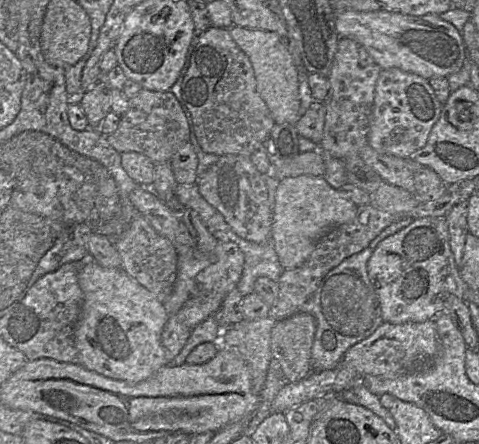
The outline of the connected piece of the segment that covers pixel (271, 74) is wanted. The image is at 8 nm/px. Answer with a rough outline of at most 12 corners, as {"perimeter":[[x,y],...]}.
{"perimeter":[[231,26],[277,124],[295,125],[298,71],[275,32]]}

